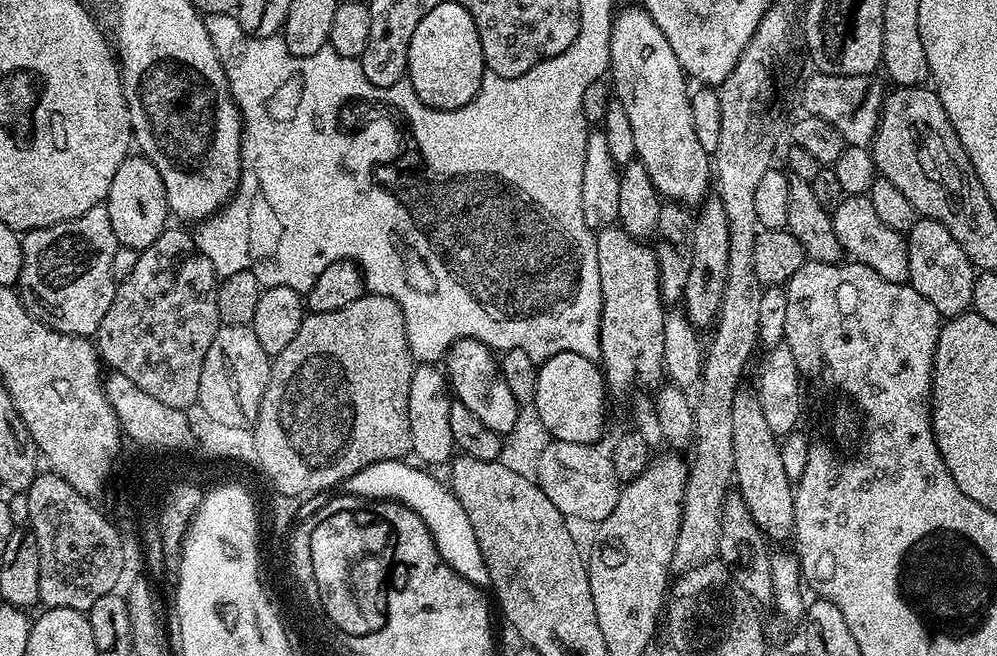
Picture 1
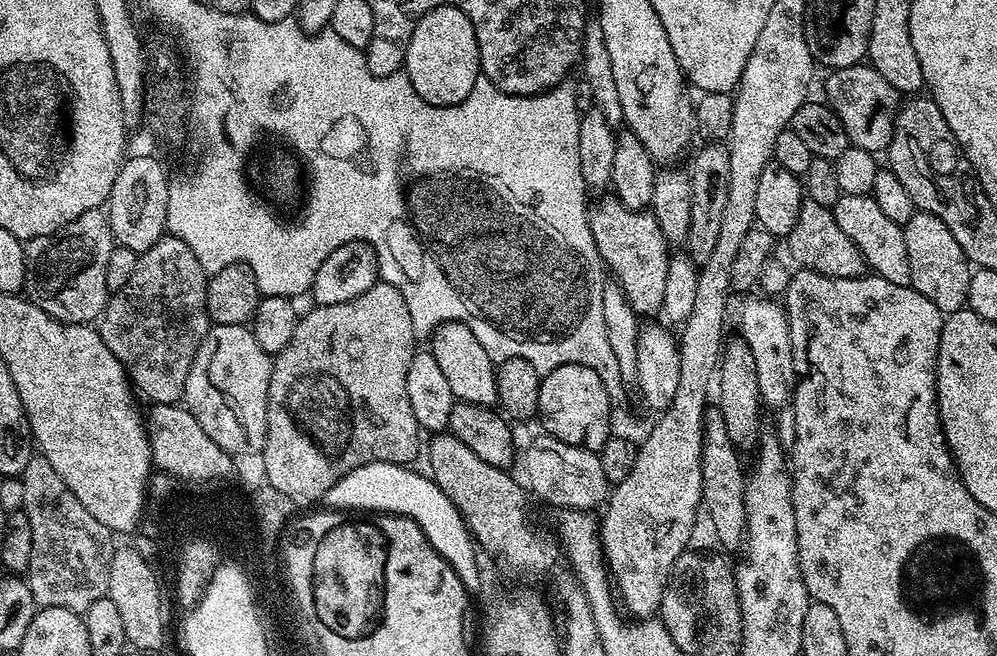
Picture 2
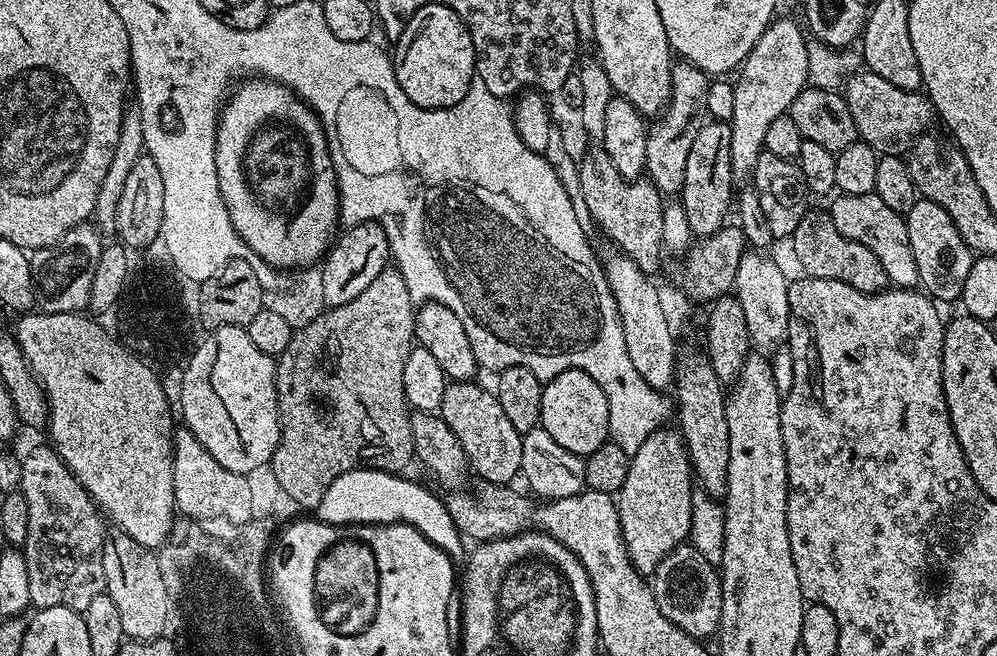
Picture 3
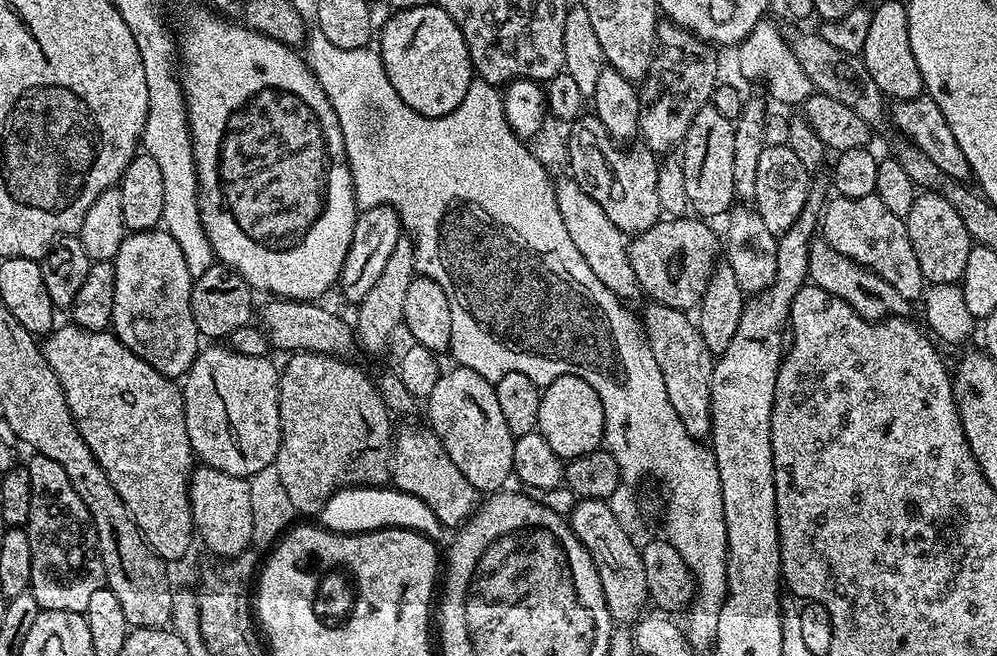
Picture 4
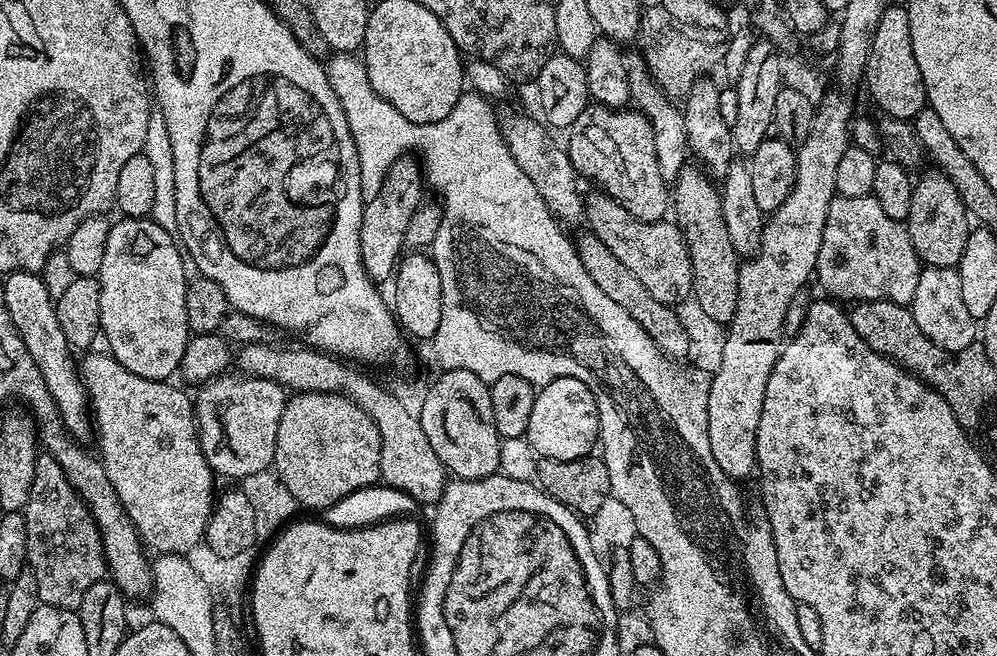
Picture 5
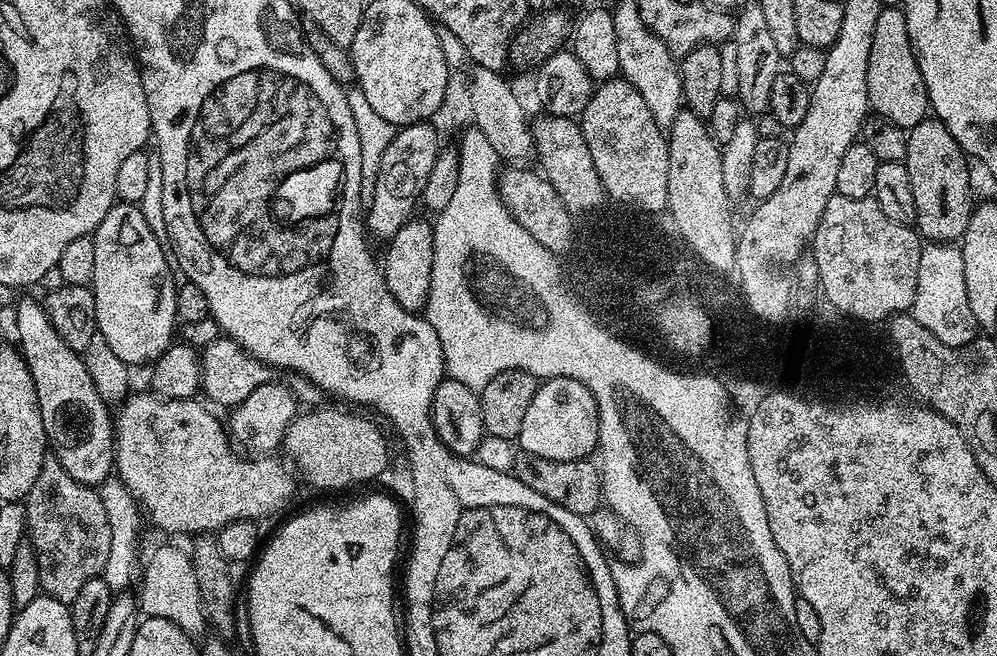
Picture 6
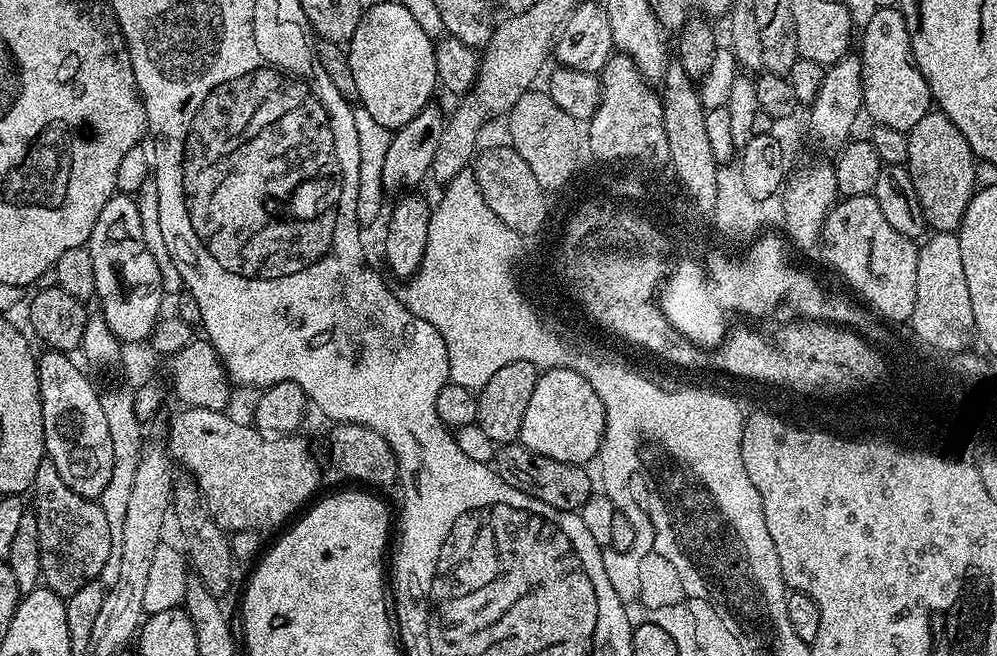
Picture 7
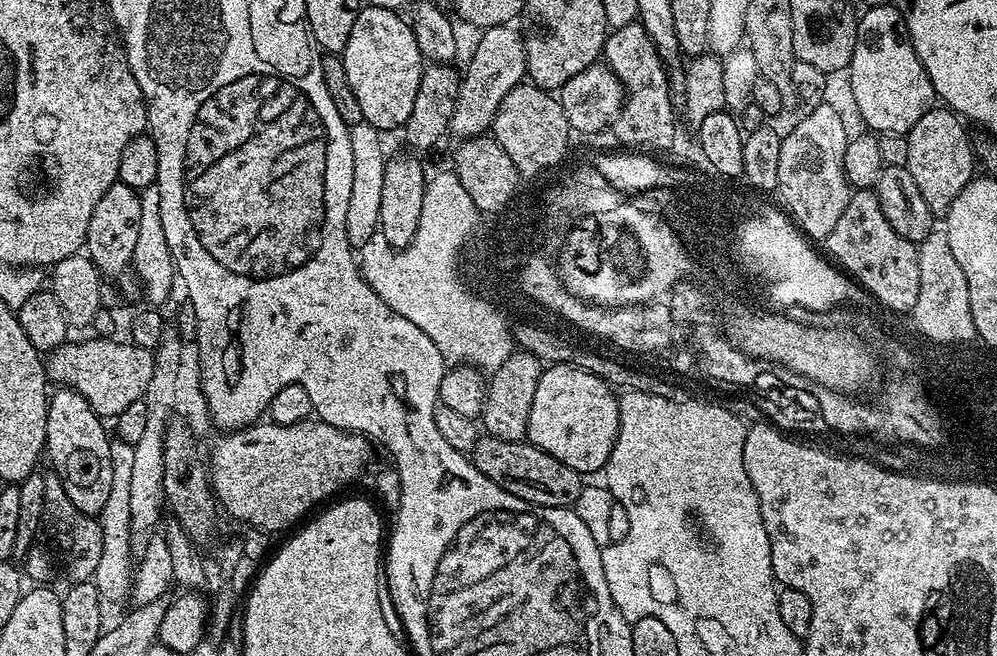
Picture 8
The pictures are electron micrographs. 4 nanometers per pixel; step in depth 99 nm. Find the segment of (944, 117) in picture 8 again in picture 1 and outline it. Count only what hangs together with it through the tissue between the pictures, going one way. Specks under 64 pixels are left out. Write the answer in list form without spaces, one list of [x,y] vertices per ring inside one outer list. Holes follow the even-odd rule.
[[[917,219],[916,225],[906,233],[908,241],[908,257],[910,258],[910,274],[908,283],[942,318],[961,316],[972,308],[974,282],[978,272],[972,267],[970,258],[966,258],[966,250],[958,246],[954,234],[946,230],[938,220]]]

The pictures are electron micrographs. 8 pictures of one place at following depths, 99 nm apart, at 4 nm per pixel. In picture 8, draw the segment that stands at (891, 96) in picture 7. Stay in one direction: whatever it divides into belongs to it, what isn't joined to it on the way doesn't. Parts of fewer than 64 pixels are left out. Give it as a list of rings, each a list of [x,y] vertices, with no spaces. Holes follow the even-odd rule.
[[[892,2],[863,9],[856,22],[854,54],[846,69],[847,76],[856,112],[864,119],[868,127],[865,129],[876,134],[905,135],[937,99],[934,86],[908,37],[904,16]]]

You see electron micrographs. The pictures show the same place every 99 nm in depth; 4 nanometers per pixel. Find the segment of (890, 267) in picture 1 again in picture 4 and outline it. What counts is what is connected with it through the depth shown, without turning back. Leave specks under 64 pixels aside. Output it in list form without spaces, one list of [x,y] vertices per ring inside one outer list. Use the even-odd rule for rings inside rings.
[[[875,194],[866,198],[832,198],[824,212],[822,208],[822,239],[830,242],[830,246],[834,246],[834,250],[840,254],[846,254],[846,258],[886,278],[886,282],[890,282],[890,286],[894,286],[902,298],[916,302],[924,296],[926,281],[922,266],[918,266],[914,246],[910,246],[905,217],[886,210],[885,204]]]

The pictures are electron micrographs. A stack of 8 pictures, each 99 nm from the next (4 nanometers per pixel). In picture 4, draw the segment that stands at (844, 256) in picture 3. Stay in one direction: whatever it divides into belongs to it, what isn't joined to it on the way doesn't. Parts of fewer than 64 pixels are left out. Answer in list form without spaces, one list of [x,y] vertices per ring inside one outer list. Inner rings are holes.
[[[813,238],[808,247],[808,280],[842,298],[844,302],[851,306],[863,318],[869,322],[886,320],[890,316],[908,316],[911,308],[914,308],[913,301],[902,298],[886,278],[874,274],[866,266],[846,258],[846,254],[840,254],[822,238]]]

